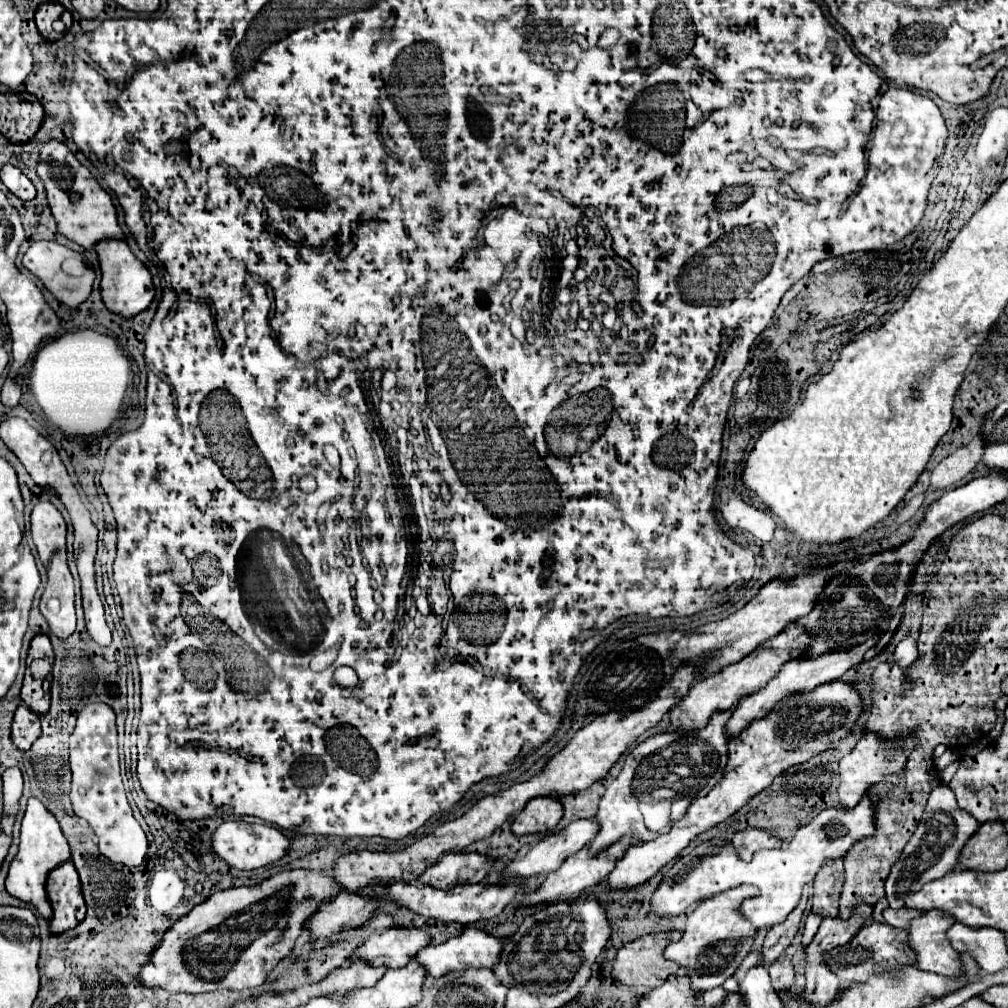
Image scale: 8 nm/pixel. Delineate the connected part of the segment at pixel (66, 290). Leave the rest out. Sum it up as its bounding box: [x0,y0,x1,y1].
[23,241,95,307]

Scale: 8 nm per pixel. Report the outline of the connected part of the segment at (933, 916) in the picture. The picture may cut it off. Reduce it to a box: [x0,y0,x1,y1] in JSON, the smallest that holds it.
[909,909,963,977]

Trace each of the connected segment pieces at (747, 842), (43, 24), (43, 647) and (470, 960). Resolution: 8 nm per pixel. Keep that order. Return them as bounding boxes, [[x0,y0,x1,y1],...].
[[731,829,783,861],[35,3,67,41],[27,635,53,661],[417,927,503,977]]

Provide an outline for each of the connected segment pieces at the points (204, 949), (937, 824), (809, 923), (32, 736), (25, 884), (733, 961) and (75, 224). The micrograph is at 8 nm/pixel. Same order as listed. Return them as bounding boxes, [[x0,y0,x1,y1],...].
[[139,871,339,993],[885,785,979,909],[801,915,821,947],[11,705,41,751],[7,797,71,921],[665,885,759,991],[37,139,123,249]]

